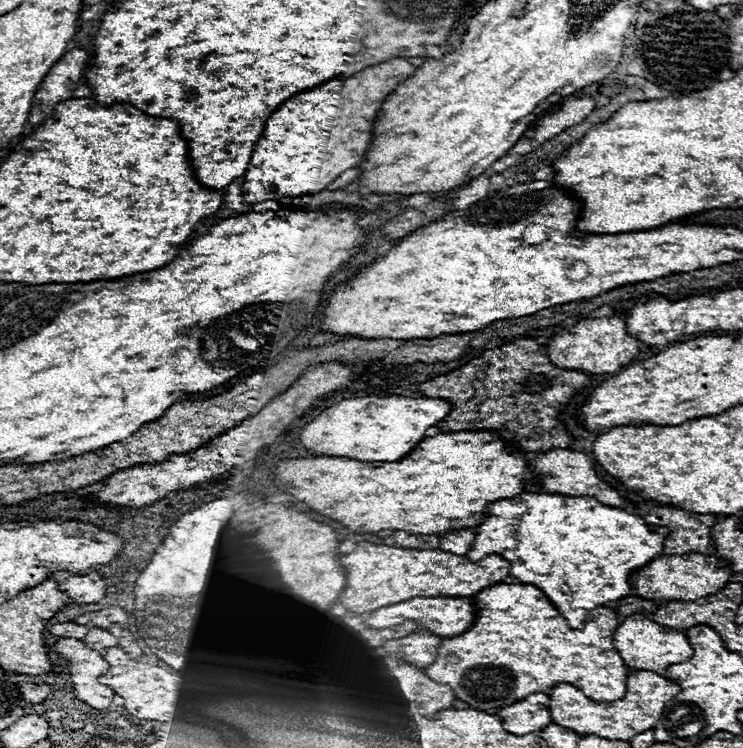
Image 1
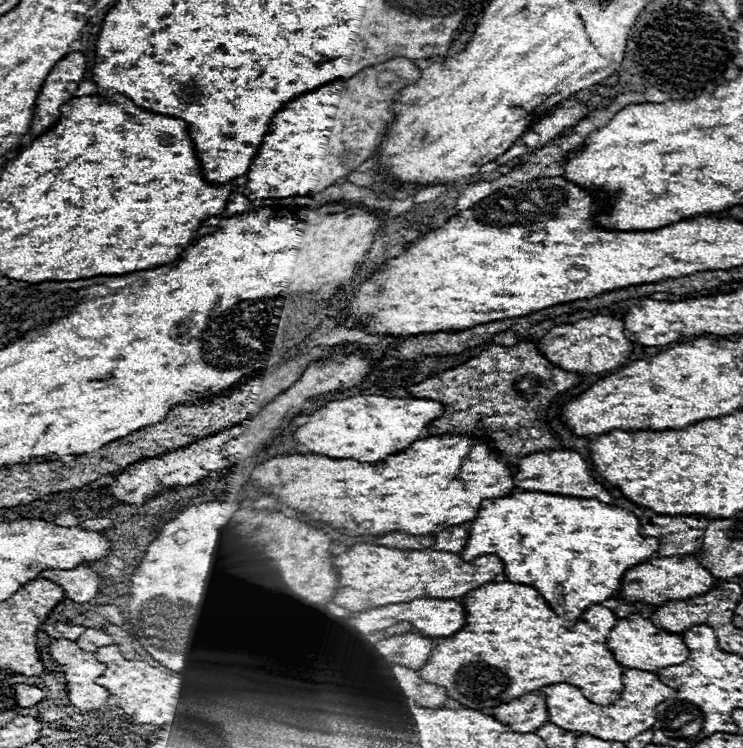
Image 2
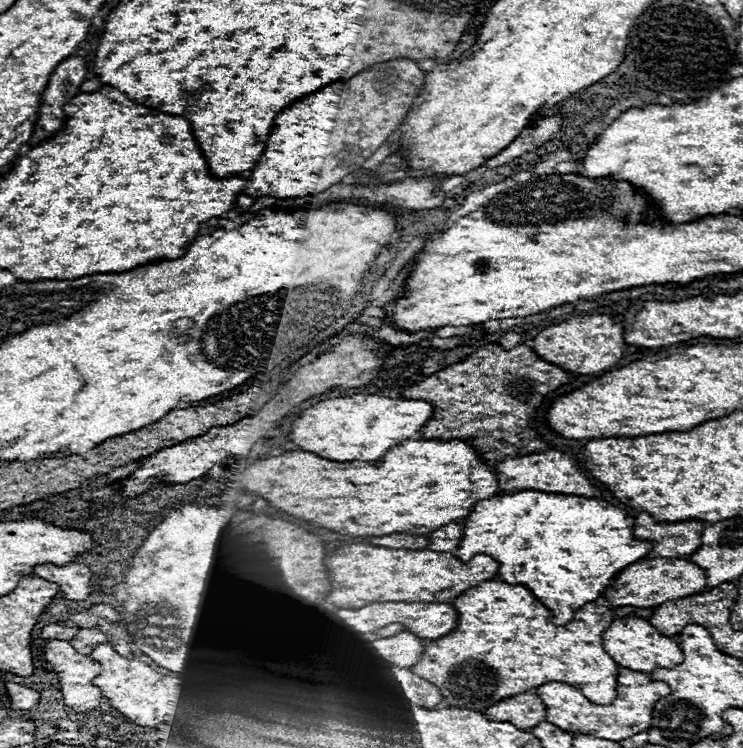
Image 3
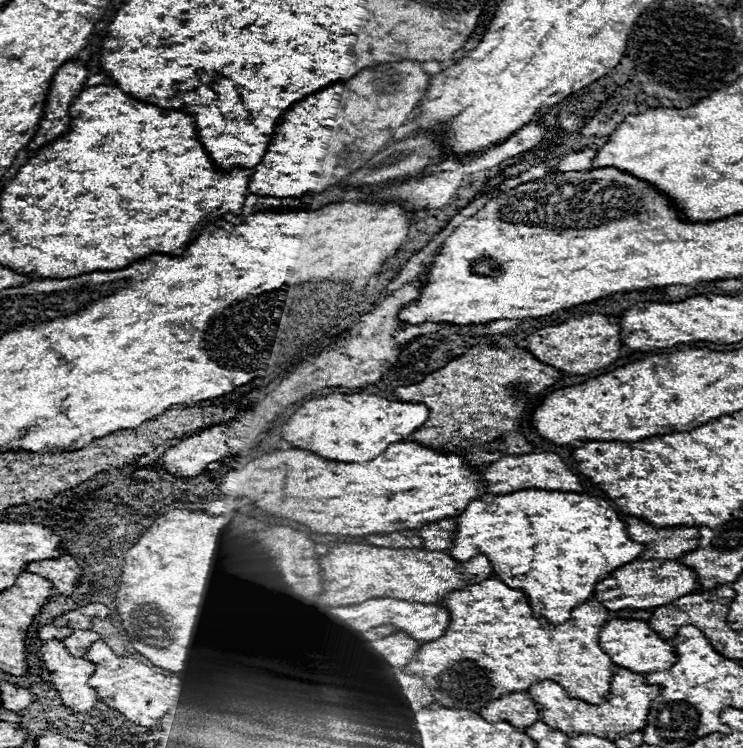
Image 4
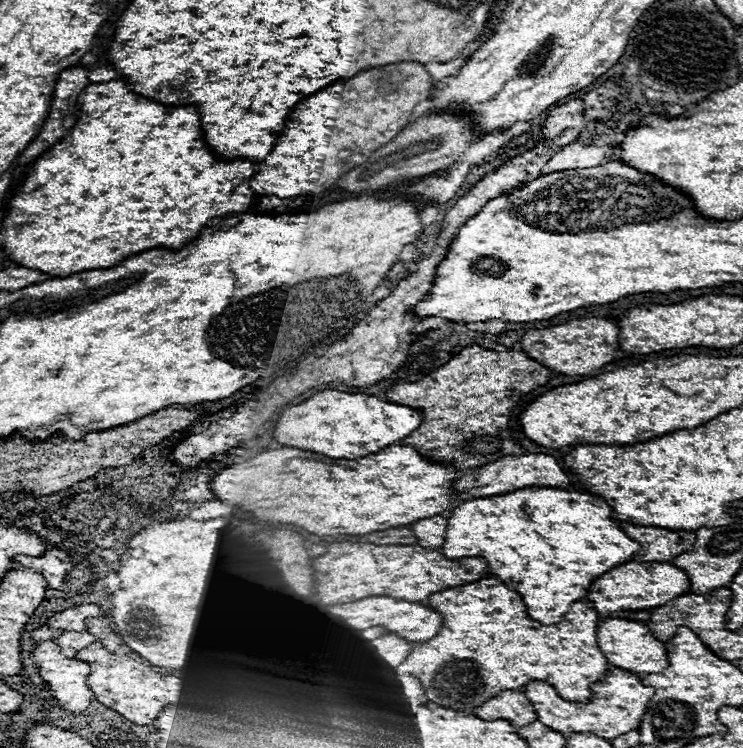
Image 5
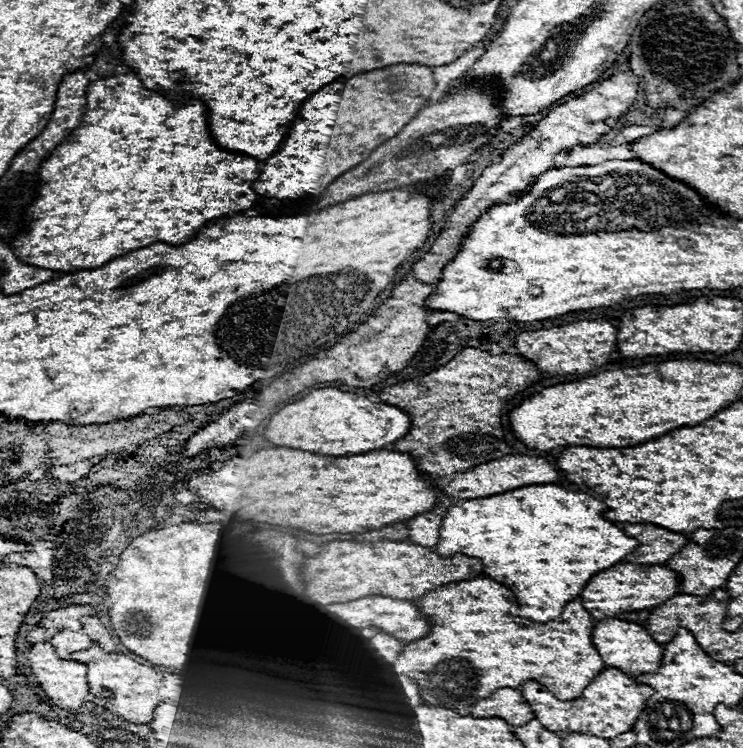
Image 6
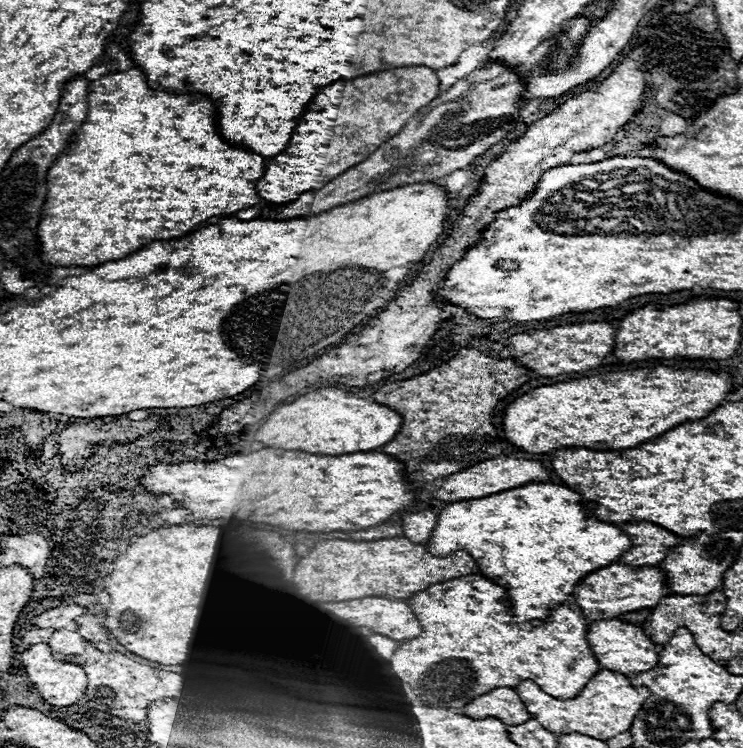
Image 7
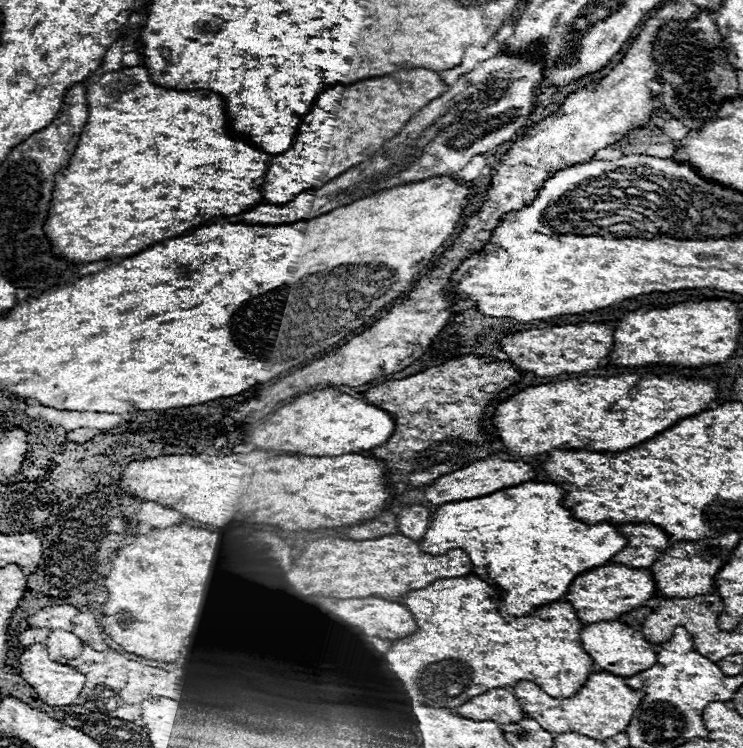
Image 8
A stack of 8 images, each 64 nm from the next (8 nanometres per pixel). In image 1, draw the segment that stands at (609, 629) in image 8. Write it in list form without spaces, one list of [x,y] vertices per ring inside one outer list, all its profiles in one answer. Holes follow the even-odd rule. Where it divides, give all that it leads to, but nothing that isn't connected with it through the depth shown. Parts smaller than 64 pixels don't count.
[[[632,614],[628,616],[614,632],[612,636],[614,640],[614,648],[620,652],[622,660],[630,666],[630,668],[638,668],[638,670],[652,670],[652,672],[666,672],[666,666],[672,666],[672,664],[680,664],[680,662],[686,662],[690,660],[692,656],[692,648],[686,640],[686,634],[682,630],[674,630],[674,628],[668,628],[668,626],[660,626],[656,622],[652,622],[650,618],[646,616],[638,616],[638,614]]]

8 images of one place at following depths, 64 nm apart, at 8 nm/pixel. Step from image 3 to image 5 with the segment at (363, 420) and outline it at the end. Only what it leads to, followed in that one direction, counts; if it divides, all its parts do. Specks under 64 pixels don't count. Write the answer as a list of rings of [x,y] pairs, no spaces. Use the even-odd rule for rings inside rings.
[[[326,390],[326,392],[314,394],[312,398],[304,400],[298,406],[290,406],[282,414],[282,418],[276,422],[274,438],[280,444],[284,444],[284,446],[292,446],[292,448],[324,454],[328,458],[358,460],[358,458],[364,458],[368,454],[376,454],[376,452],[384,450],[386,446],[410,436],[420,424],[422,424],[422,412],[420,410],[406,408],[402,404],[394,404],[394,402],[388,402],[388,400],[380,400],[376,396],[346,394],[346,392],[338,392],[338,390]]]

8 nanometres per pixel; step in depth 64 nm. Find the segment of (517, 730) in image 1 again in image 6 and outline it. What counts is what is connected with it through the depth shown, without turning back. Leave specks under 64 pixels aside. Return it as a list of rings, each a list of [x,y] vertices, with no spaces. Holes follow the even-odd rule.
[[[500,688],[492,696],[480,700],[470,708],[472,716],[482,718],[502,718],[512,726],[528,724],[534,718],[534,712],[526,698],[514,688]]]

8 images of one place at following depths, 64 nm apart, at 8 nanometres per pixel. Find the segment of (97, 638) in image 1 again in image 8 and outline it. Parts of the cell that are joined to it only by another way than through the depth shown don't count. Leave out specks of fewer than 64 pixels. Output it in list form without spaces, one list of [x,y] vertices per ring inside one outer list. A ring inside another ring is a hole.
[[[52,630],[48,640],[44,642],[48,648],[48,656],[56,662],[58,658],[76,658],[82,652],[84,642],[68,630]]]

